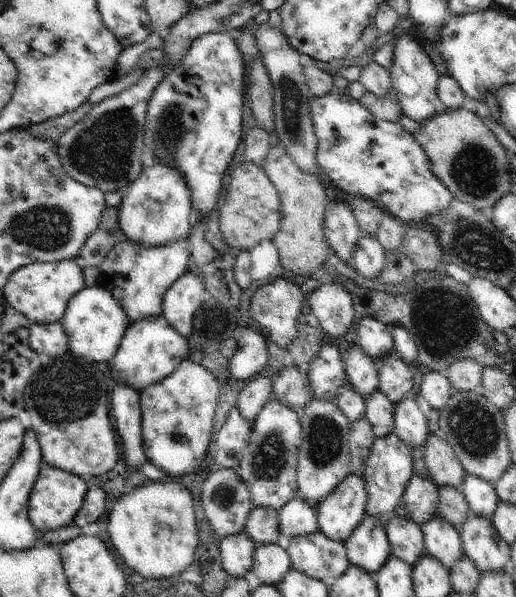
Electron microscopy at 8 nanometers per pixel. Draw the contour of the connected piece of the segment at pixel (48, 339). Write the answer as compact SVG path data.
M59 322L34 324L30 330L29 344L37 353L46 353L54 358L68 353L68 336Z

